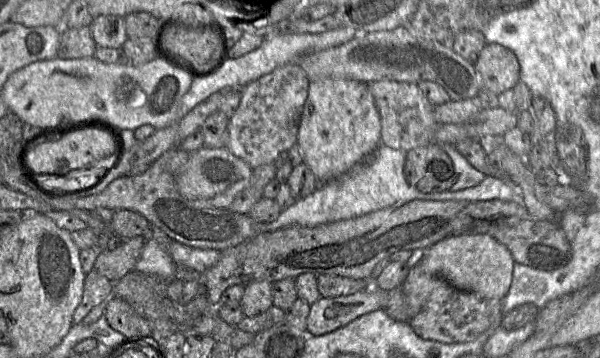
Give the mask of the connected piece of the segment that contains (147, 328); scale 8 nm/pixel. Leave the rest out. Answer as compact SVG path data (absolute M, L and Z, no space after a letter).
M111 296L107 300L104 316L109 326L125 337L145 337L152 333L150 322L119 297Z

